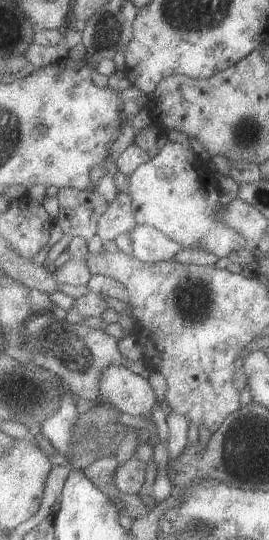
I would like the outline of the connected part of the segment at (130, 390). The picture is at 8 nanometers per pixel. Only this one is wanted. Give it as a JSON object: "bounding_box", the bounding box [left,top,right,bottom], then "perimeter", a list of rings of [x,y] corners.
{"bounding_box":[99,365,155,416],"perimeter":[[[109,365],[100,374],[99,399],[114,405],[121,413],[135,416],[153,410],[155,390],[147,378],[123,365]]]}

